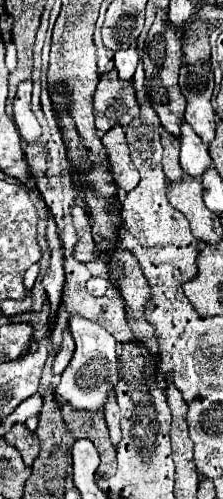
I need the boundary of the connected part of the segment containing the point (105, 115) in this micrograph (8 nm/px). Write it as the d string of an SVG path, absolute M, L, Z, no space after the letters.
M116 70L100 76L94 94L94 116L100 132L108 132L114 126L128 126L138 116L136 90L132 82L120 80Z

